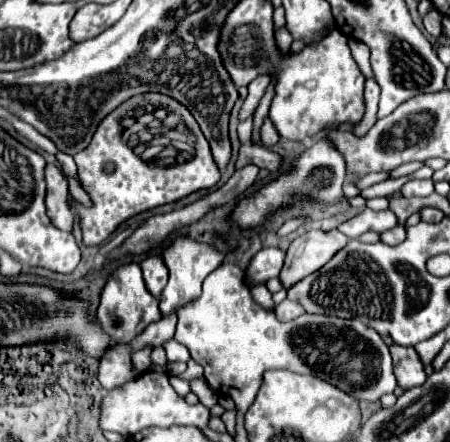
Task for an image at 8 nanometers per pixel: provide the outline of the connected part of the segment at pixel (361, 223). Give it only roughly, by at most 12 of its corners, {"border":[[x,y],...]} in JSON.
{"border":[[363,209],[339,225],[351,239],[397,225],[393,211]]}

